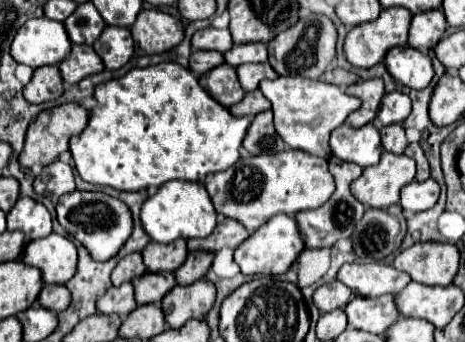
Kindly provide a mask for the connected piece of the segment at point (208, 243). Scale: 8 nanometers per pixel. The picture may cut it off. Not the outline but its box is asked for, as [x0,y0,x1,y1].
[188,219,250,251]

